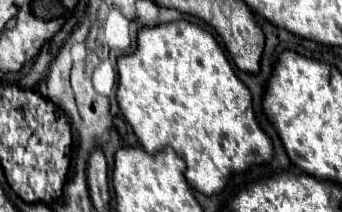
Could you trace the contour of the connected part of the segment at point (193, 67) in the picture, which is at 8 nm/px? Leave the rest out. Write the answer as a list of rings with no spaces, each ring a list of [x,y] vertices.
[[[180,19],[180,21],[172,21],[172,23],[164,23],[164,25],[154,25],[154,27],[142,27],[138,31],[138,47],[134,53],[130,55],[122,55],[118,57],[118,91],[116,91],[116,99],[118,99],[118,105],[120,105],[120,111],[124,115],[124,119],[132,125],[140,145],[152,155],[156,151],[162,151],[164,147],[172,147],[184,161],[186,161],[186,181],[200,193],[204,195],[214,195],[214,193],[220,193],[224,187],[226,187],[226,181],[232,173],[238,173],[238,171],[244,171],[248,165],[260,165],[264,161],[270,161],[272,159],[272,143],[268,139],[268,135],[260,129],[260,125],[256,123],[256,117],[254,117],[254,111],[252,111],[252,121],[242,121],[246,117],[246,113],[250,111],[250,105],[252,105],[252,95],[250,91],[246,89],[246,85],[236,77],[232,65],[228,63],[222,47],[218,45],[218,41],[214,39],[214,35],[210,31],[206,31],[204,27],[200,27],[198,23],[192,23],[192,21],[186,21],[186,19]]]

